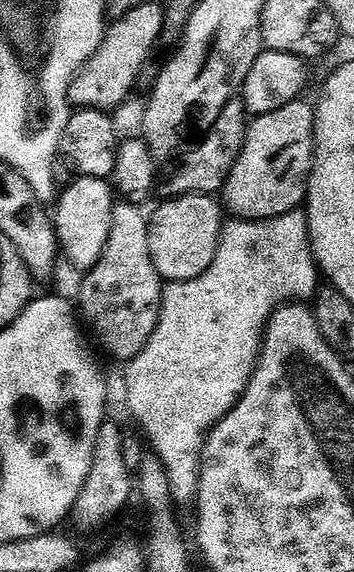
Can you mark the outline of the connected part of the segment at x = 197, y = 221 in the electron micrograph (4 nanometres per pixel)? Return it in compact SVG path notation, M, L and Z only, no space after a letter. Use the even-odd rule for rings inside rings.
M205 193L167 198L163 207L154 216L149 216L148 253L156 273L166 283L186 283L200 277L212 265L218 239L222 236L224 213L210 197Z

